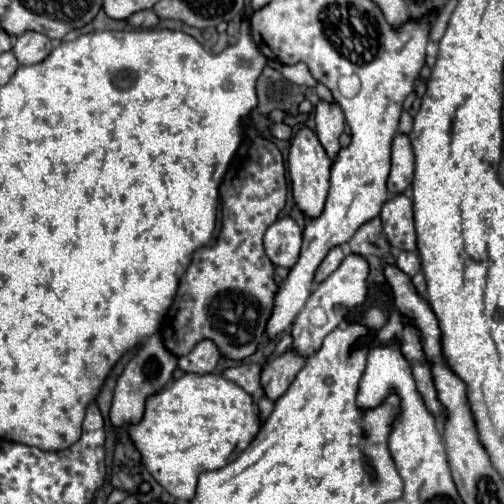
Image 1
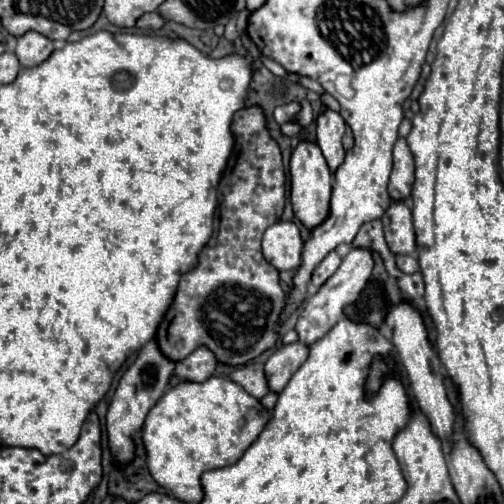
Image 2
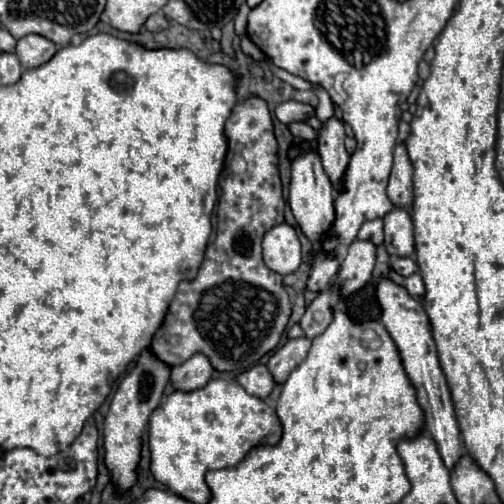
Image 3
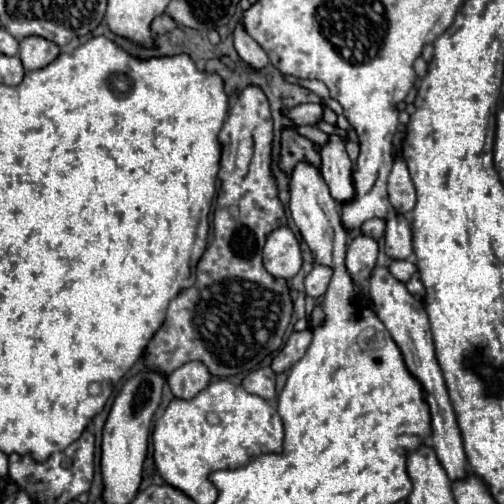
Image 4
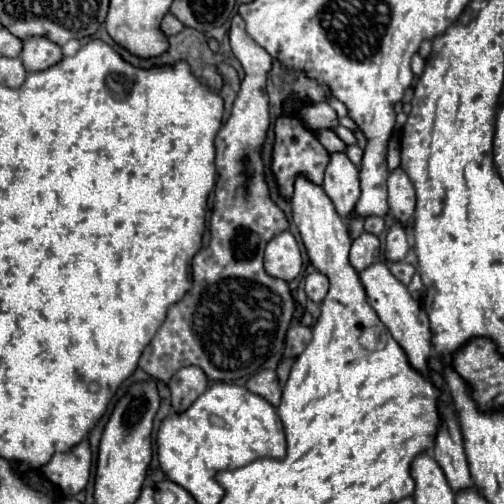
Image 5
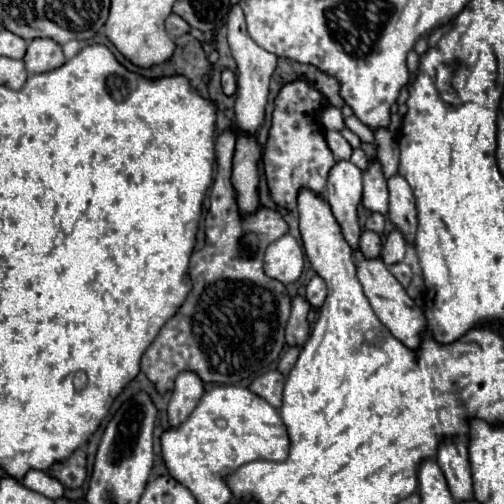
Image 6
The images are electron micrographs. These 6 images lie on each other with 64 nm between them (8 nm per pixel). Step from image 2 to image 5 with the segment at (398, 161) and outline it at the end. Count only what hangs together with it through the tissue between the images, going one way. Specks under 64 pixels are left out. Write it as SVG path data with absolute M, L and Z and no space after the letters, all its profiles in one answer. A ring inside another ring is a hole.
M402 168L392 170L388 176L388 204L390 204L392 216L400 224L404 226L412 224L412 216L416 208L416 194L414 194L414 186L408 174Z

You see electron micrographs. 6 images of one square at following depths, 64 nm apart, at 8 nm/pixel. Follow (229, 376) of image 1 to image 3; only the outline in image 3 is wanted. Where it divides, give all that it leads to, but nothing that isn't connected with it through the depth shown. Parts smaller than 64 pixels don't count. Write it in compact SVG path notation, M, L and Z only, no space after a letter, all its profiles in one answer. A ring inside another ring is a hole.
M256 364L252 366L250 370L242 372L238 378L238 384L252 396L256 398L268 398L268 394L272 392L274 388L274 380L272 380L272 374L268 372L268 368L264 364Z

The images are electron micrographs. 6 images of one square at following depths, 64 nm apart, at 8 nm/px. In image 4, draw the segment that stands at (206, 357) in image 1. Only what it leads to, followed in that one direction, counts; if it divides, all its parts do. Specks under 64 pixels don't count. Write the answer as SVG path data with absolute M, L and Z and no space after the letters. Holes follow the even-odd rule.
M192 360L180 368L176 368L170 376L168 376L168 386L174 392L176 398L194 398L198 392L202 392L212 380L212 374L208 372L208 368L204 364L200 364L198 360Z

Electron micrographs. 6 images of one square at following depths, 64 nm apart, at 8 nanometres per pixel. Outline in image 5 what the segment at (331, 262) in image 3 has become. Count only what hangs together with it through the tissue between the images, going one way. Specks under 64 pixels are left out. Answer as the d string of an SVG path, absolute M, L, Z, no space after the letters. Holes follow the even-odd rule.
M312 272L306 276L306 296L312 302L322 302L328 294L328 278L322 272Z

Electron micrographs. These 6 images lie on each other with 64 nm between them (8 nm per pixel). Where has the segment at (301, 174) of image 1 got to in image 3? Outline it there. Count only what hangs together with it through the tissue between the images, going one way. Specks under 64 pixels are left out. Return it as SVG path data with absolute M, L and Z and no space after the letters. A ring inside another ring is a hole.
M304 150L292 160L292 180L290 180L290 196L288 196L292 214L300 226L300 230L306 234L310 242L320 242L332 222L334 222L334 186L324 172L320 164L320 156L316 150Z

